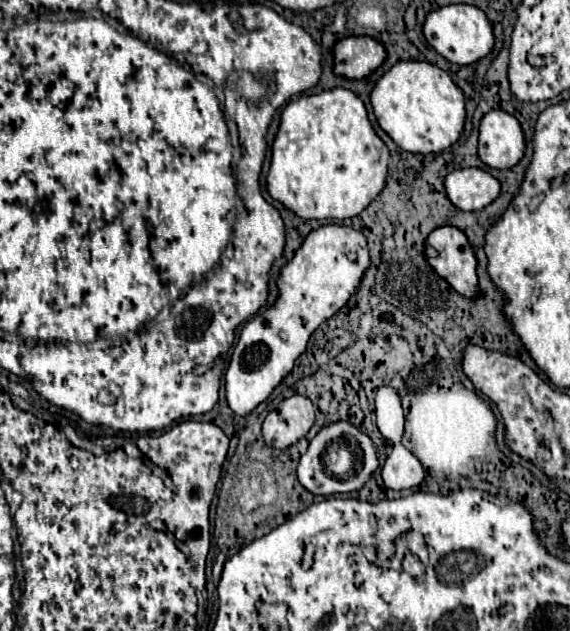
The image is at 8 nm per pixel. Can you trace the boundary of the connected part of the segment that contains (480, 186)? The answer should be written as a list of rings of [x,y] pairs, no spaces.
[[[481,168],[453,170],[443,180],[447,198],[459,210],[481,210],[499,196],[501,186],[497,180]]]

